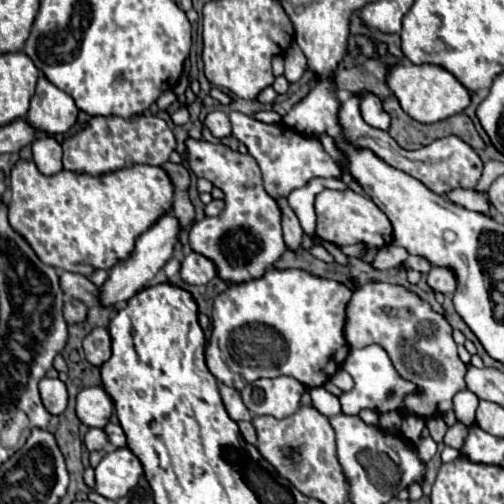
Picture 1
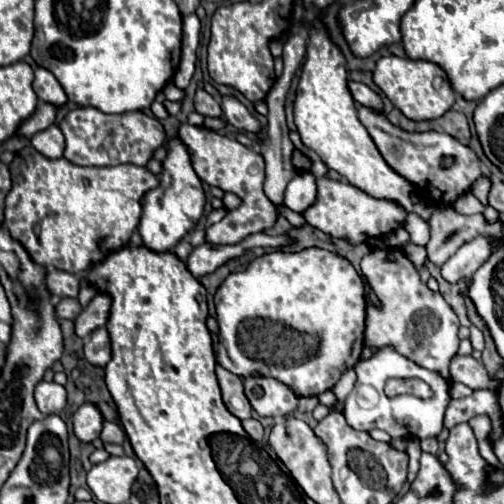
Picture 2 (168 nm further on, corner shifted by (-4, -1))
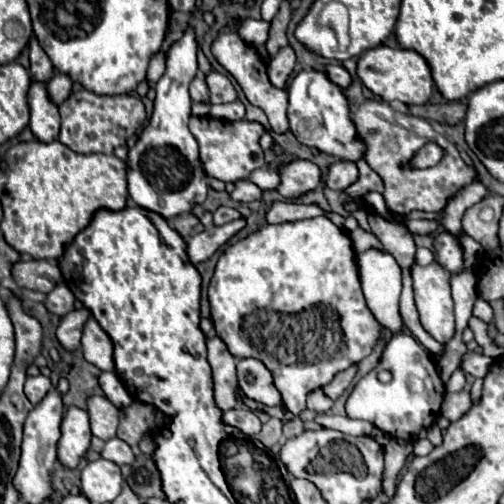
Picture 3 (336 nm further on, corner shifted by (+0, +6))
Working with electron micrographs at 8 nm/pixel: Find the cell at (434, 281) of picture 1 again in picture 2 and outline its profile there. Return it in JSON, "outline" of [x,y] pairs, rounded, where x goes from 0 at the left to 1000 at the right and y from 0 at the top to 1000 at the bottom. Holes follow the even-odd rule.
{"outline":[[[948,468],[917,484],[917,492],[909,492],[909,500],[893,508],[893,516],[885,516],[885,524],[873,532],[881,556],[893,563],[929,556],[952,532],[952,524],[972,508],[972,496],[976,496],[972,472],[964,468]]]}

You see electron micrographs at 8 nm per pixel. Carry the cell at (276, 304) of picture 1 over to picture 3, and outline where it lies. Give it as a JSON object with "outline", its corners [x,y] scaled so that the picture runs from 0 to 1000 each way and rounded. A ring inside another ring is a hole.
{"outline":[[[651,431],[524,446],[508,462],[452,486],[429,522],[413,569],[417,589],[421,641],[433,669],[468,712],[508,708],[536,732],[560,800],[579,823],[607,812],[607,784],[615,776],[651,764],[667,740],[730,708],[758,661],[758,645],[734,621],[718,585],[694,466]]]}

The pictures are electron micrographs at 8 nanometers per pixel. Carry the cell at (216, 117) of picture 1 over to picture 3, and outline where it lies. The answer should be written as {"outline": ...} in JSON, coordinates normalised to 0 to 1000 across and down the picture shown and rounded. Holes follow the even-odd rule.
{"outline":[[[389,153],[377,165],[377,192],[381,200],[397,200],[397,204],[413,204],[417,200],[417,185],[413,185],[413,169],[401,153]]]}

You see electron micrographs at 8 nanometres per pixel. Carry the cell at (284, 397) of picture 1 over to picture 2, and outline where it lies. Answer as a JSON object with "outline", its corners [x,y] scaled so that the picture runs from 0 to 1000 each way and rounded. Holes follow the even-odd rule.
{"outline":[[[496,746],[484,754],[484,774],[500,810],[516,825],[560,829],[591,810],[595,790],[575,770],[567,770],[567,762],[544,750]]]}

